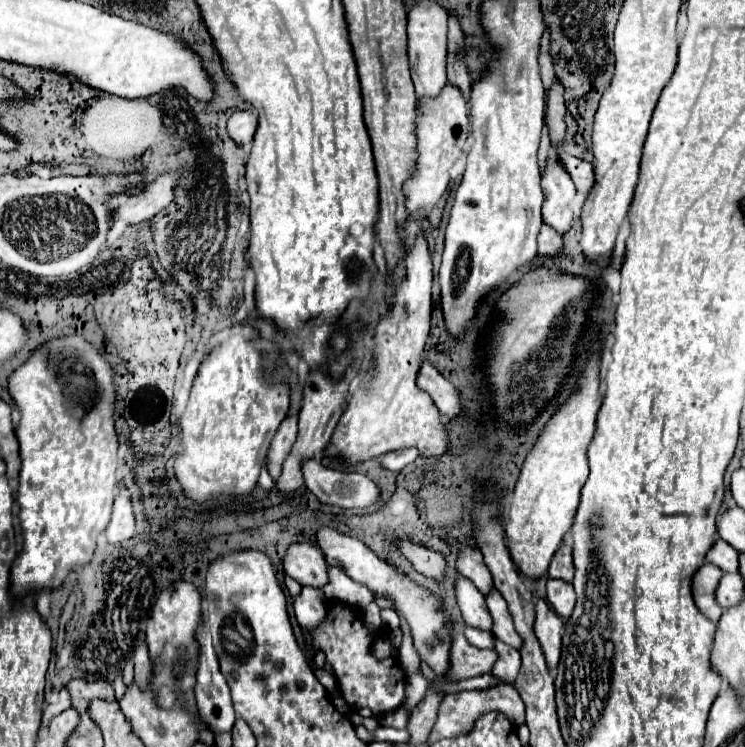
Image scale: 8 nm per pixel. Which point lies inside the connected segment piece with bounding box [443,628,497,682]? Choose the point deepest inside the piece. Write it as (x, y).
(468, 661)

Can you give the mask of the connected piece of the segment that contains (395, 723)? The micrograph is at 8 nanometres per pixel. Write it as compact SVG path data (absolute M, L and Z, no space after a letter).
M401 708L399 712L395 712L395 714L387 714L387 718L377 718L379 720L379 724L381 726L393 726L393 728L405 728L405 724L407 724L407 718L409 718L409 714Z

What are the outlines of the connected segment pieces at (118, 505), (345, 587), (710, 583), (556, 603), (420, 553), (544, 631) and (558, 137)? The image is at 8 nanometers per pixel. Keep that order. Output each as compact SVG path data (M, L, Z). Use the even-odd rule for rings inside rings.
M121 488L115 504L113 504L113 522L109 522L105 536L111 544L121 544L129 538L133 538L135 534L135 518L131 512L131 492L127 488Z
M331 568L331 582L329 586L323 588L323 592L329 600L337 600L361 608L373 600L373 594L365 586L353 582L351 578L347 578L347 574L343 574L337 568Z
M707 562L693 576L693 600L695 600L695 606L711 622L719 622L721 612L723 612L723 608L713 598L713 592L717 588L721 576L723 576L721 568L717 568L713 564L707 564Z
M549 578L547 580L547 600L553 606L553 610L561 618L569 618L575 606L575 590L573 584L559 580L559 578Z
M401 542L399 548L405 554L405 558L409 558L413 562L413 566L417 566L417 570L421 574L435 578L435 580L443 580L443 570L445 570L443 554L437 554L433 550L427 550L427 548L411 544L411 542Z
M537 600L537 618L535 618L535 636L541 642L543 656L547 660L549 670L555 674L559 656L561 656L561 630L563 620L547 606L545 600Z
M555 82L549 92L549 110L547 110L547 122L549 122L549 134L551 144L557 148L565 138L565 102L563 102L563 86Z

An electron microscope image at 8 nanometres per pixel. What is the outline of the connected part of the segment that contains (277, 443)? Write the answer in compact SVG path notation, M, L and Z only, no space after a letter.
M287 416L281 422L281 426L269 446L269 452L267 452L267 470L273 480L279 478L281 464L283 464L285 456L289 454L295 438L297 438L297 416Z

